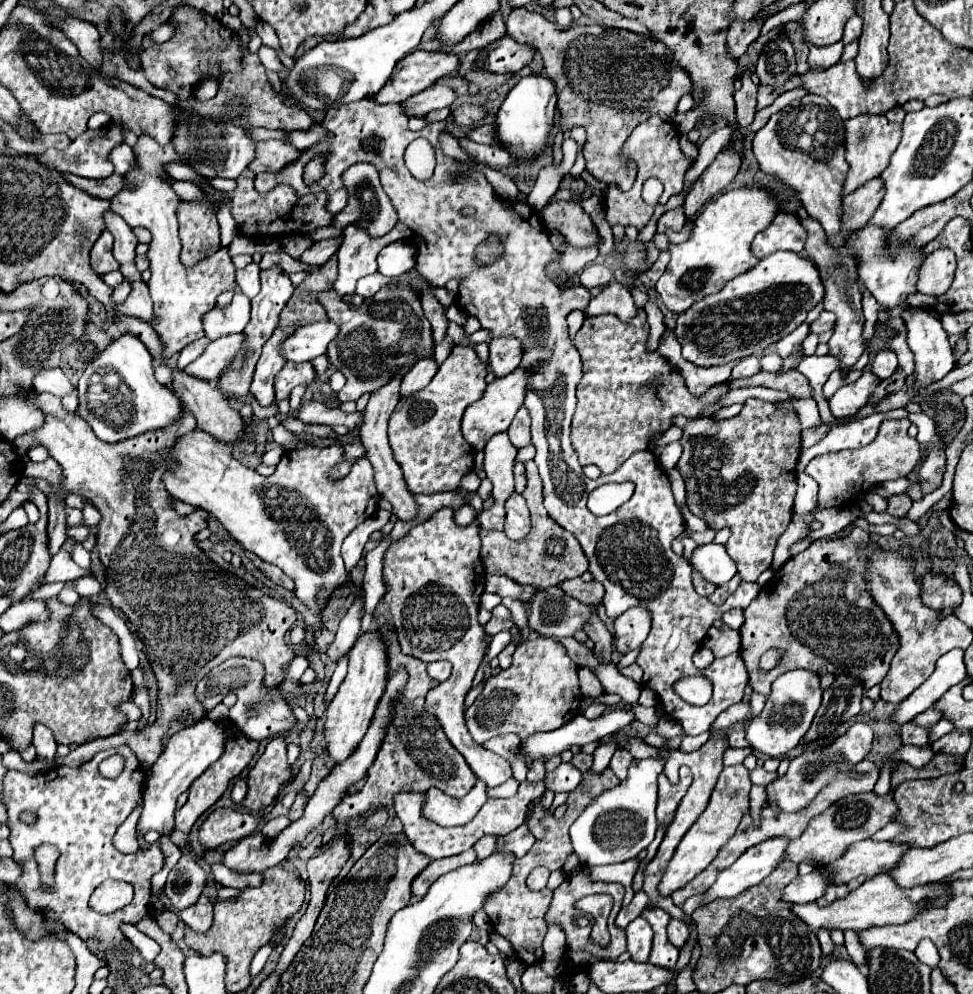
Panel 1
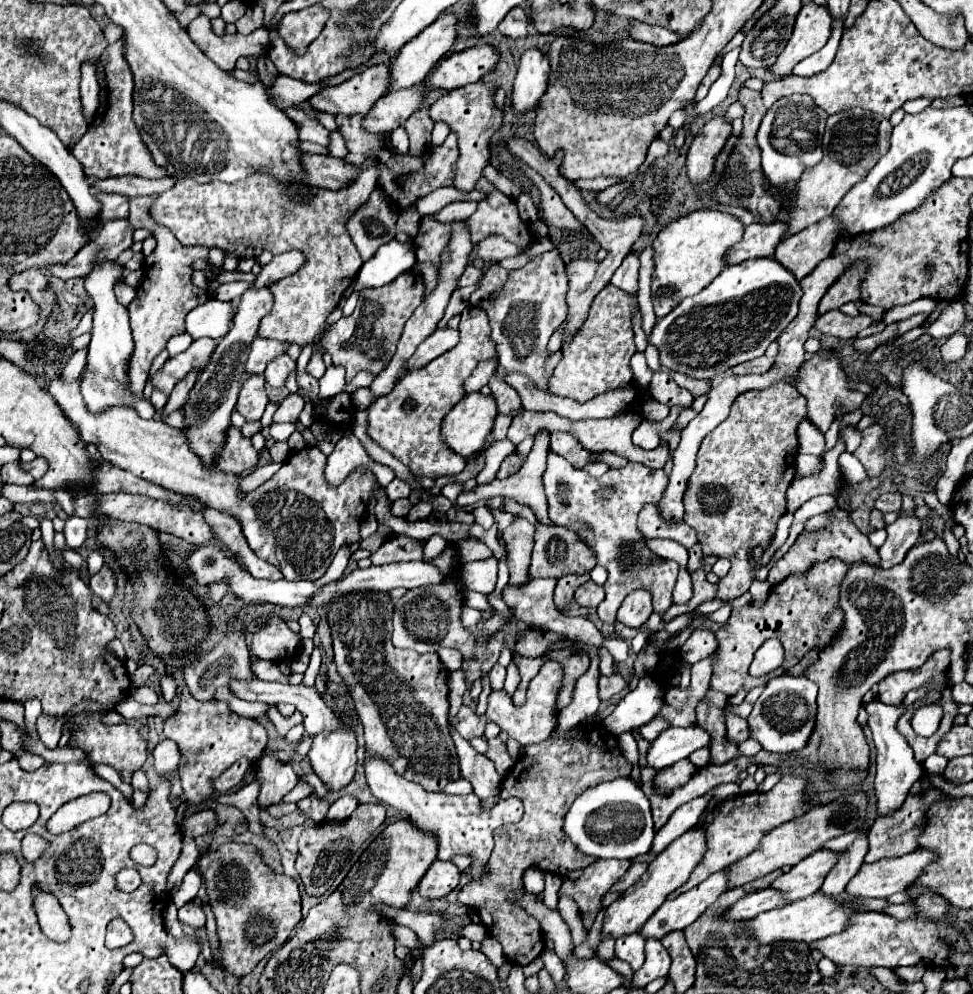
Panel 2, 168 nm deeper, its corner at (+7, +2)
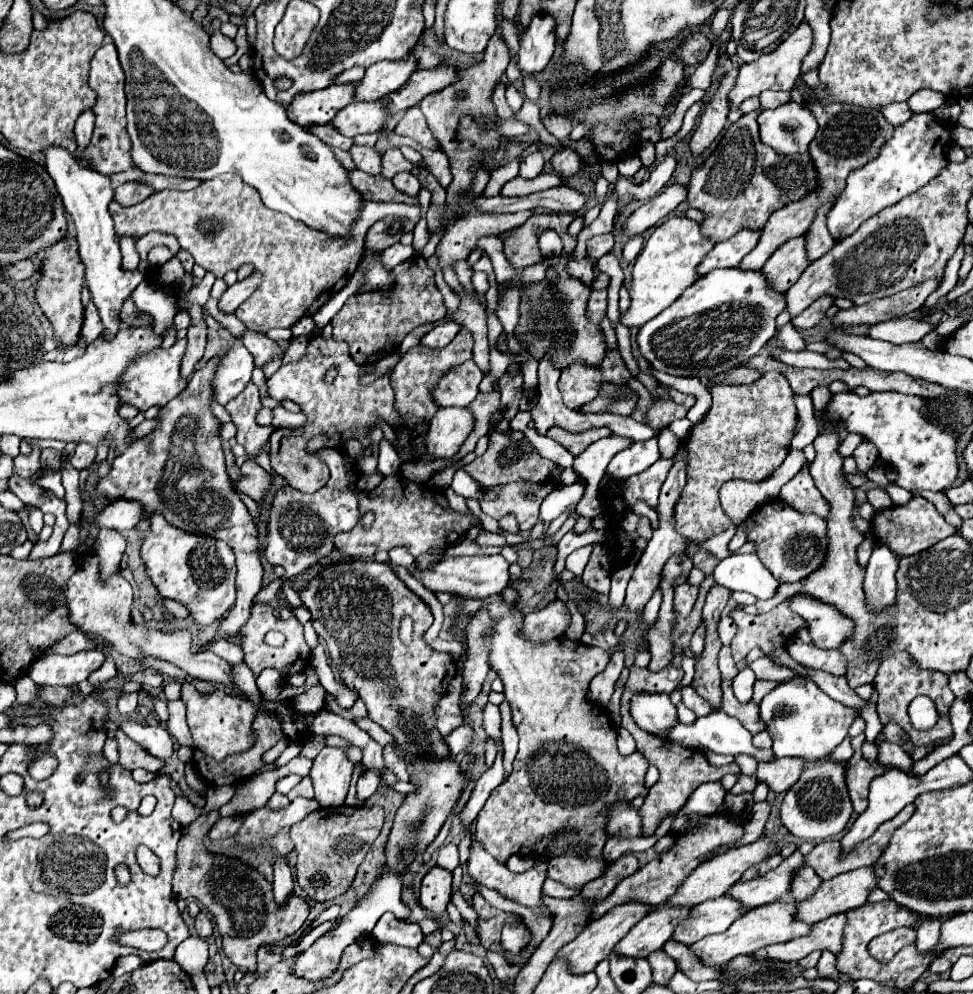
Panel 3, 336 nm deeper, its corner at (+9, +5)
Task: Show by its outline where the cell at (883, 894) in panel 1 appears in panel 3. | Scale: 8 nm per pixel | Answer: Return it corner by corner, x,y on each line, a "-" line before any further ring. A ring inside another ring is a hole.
774,902
768,906
758,906
756,910
744,912
726,932
710,934
700,942
692,944
692,952
706,964
706,966
720,966
726,964
730,958
740,954
754,954
756,950
780,942
790,942
794,938
806,936
812,930
812,924
798,920
798,902

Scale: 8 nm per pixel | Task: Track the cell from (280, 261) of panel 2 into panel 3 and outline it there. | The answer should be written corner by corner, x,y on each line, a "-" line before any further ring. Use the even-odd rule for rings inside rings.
252,272
248,278
244,278
242,282
236,282
234,286
230,286
224,294
222,294
222,298
220,298
220,302
218,302
218,308
222,310
222,312
234,312
244,300
248,300
250,298
250,294
260,286
260,280
264,278
264,274
262,272

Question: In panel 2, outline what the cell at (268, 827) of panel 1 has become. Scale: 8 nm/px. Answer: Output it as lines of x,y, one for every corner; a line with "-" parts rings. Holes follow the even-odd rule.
224,843
216,851
200,853
194,867
206,883
208,901
218,923
222,969
244,977
264,957
286,943
300,923
298,883
288,875
272,873
272,869
262,863
254,845

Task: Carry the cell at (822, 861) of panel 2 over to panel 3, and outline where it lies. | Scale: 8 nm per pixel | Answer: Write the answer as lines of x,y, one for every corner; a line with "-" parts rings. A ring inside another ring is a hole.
794,850
794,854
788,860
784,860
776,870
770,870
766,876
748,882
736,882
728,894
740,900
744,908
772,904
778,898
790,894
792,880
800,868
804,868
804,854

